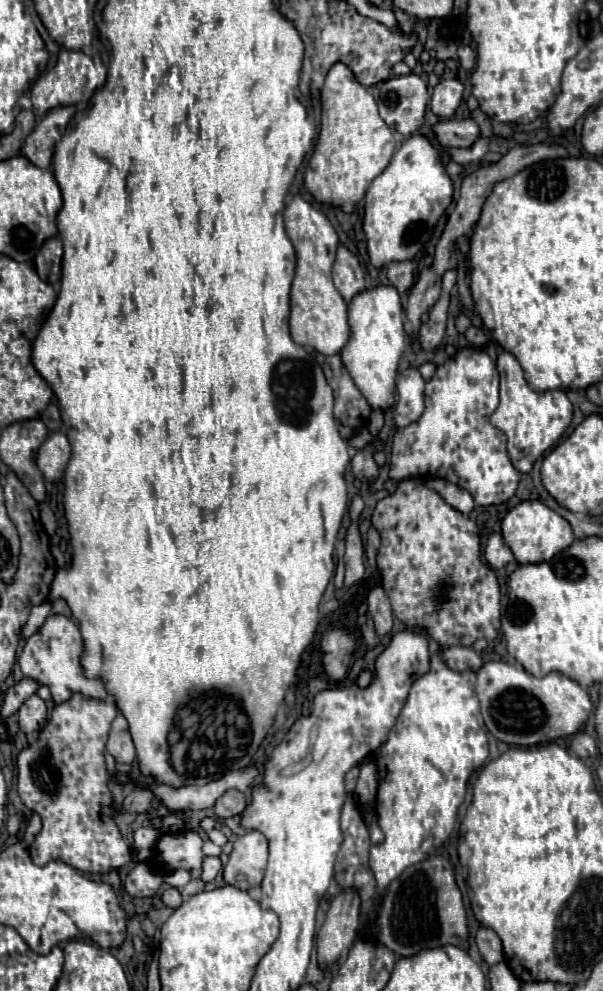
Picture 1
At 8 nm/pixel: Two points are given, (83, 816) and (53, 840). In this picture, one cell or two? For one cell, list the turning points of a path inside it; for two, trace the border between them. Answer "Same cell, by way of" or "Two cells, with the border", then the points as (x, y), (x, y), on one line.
Same cell, by way of (76, 807), (60, 825)

